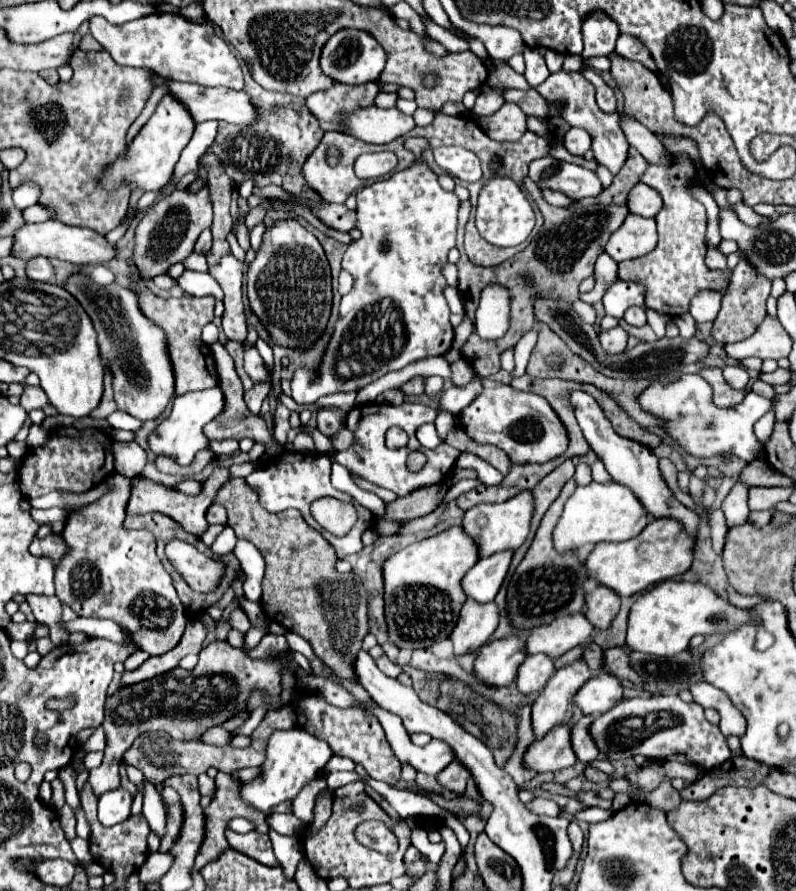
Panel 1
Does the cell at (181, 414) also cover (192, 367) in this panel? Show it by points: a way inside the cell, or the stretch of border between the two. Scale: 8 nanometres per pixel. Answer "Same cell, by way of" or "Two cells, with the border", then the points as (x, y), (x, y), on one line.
Two cells, with the border (175, 396), (185, 395), (186, 393), (191, 393), (192, 391), (211, 389), (212, 387), (218, 386)

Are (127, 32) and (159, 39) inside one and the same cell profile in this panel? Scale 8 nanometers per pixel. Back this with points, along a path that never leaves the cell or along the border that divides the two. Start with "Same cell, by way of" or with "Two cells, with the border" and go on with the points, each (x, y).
Same cell, by way of (142, 45)

